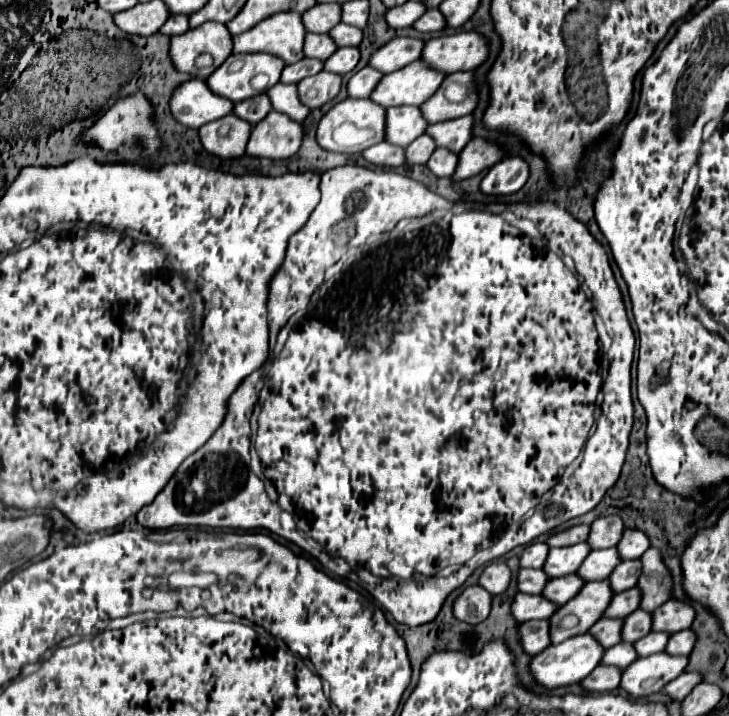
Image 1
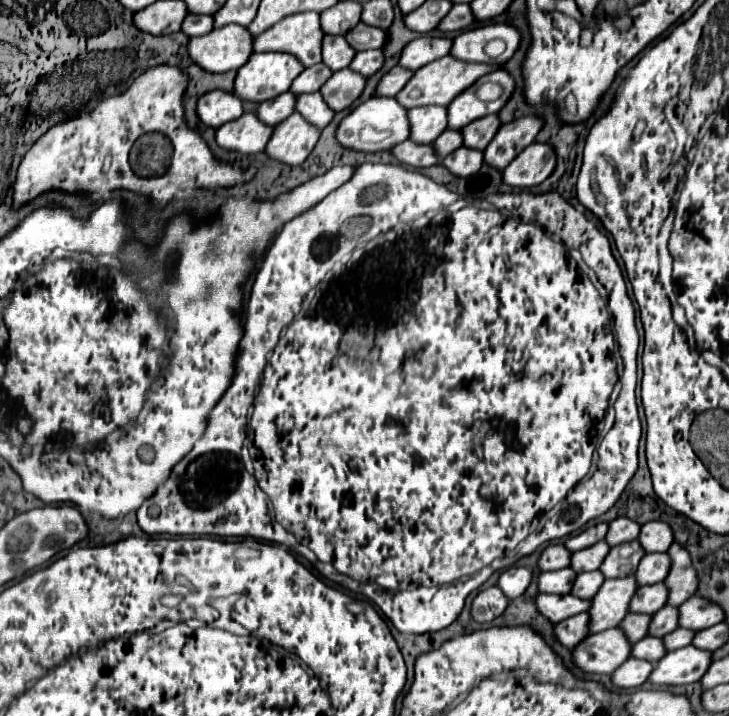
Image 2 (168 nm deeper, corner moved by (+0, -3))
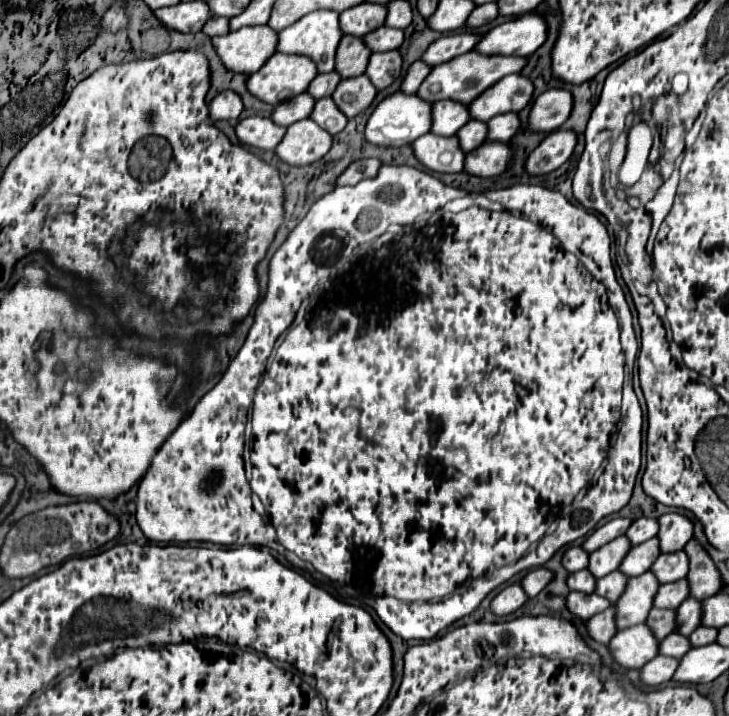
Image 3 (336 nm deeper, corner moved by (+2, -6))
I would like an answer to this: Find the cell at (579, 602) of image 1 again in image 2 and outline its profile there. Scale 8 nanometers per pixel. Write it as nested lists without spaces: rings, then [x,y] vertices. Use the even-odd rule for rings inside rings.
[[[634,575],[624,579],[606,579],[600,593],[592,599],[592,633],[618,627],[630,611],[630,601],[638,591]]]

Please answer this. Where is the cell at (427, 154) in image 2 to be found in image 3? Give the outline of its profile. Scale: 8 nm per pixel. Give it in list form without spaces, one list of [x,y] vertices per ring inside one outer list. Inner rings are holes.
[[[434,134],[420,136],[414,140],[412,152],[418,158],[420,164],[424,164],[428,170],[434,172],[462,172],[464,164],[464,152],[458,146],[456,136],[442,138]]]

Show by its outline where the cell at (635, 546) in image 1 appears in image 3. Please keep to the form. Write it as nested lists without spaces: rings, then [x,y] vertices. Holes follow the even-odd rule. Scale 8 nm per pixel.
[[[664,514],[658,518],[658,524],[662,552],[678,552],[692,538],[692,522],[680,514]]]

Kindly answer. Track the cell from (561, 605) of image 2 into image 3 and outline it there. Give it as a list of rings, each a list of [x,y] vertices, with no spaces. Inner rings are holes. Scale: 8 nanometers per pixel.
[[[570,592],[566,596],[566,610],[582,620],[588,620],[590,616],[606,610],[610,602],[596,594],[584,594],[584,592]]]

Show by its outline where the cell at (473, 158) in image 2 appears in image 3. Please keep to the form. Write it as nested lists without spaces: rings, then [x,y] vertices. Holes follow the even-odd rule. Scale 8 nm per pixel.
[[[486,142],[482,148],[466,154],[464,172],[470,176],[496,176],[502,174],[510,160],[510,148],[502,142]]]

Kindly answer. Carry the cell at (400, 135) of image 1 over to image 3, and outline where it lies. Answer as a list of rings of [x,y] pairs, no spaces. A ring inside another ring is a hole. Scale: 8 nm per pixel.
[[[440,100],[432,104],[430,132],[436,136],[454,136],[468,120],[470,120],[468,106],[452,100]]]

